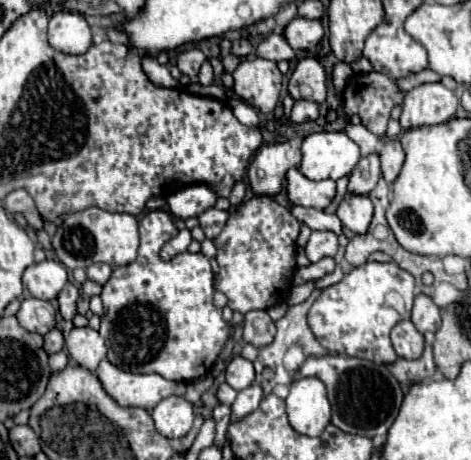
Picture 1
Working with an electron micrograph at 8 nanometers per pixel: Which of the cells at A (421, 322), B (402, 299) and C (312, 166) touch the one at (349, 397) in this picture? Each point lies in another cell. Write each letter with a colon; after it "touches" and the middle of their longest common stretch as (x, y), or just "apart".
A: apart
B: touches (358, 358)
C: apart

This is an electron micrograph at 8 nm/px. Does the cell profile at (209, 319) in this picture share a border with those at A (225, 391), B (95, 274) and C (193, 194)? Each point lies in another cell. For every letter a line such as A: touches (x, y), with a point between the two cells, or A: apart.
A: apart
B: touches (109, 277)
C: touches (171, 213)

